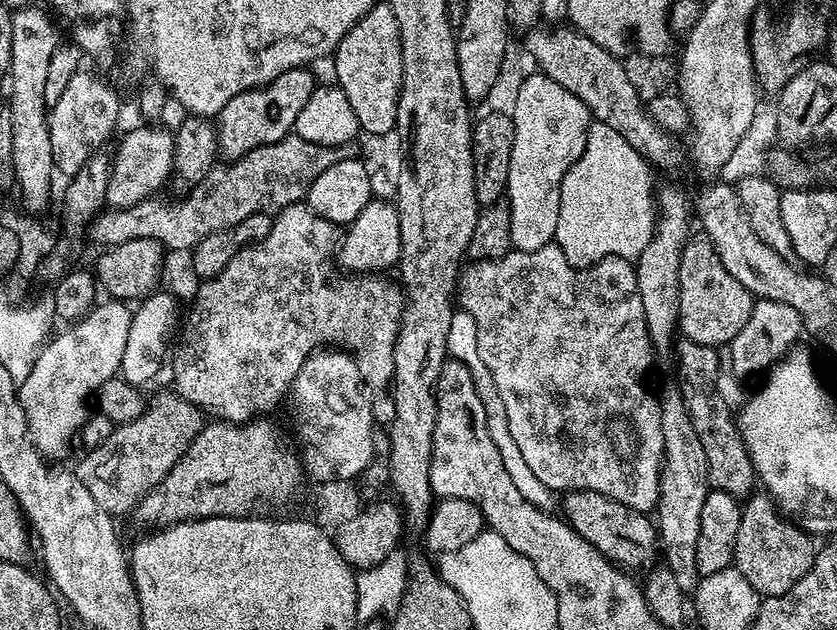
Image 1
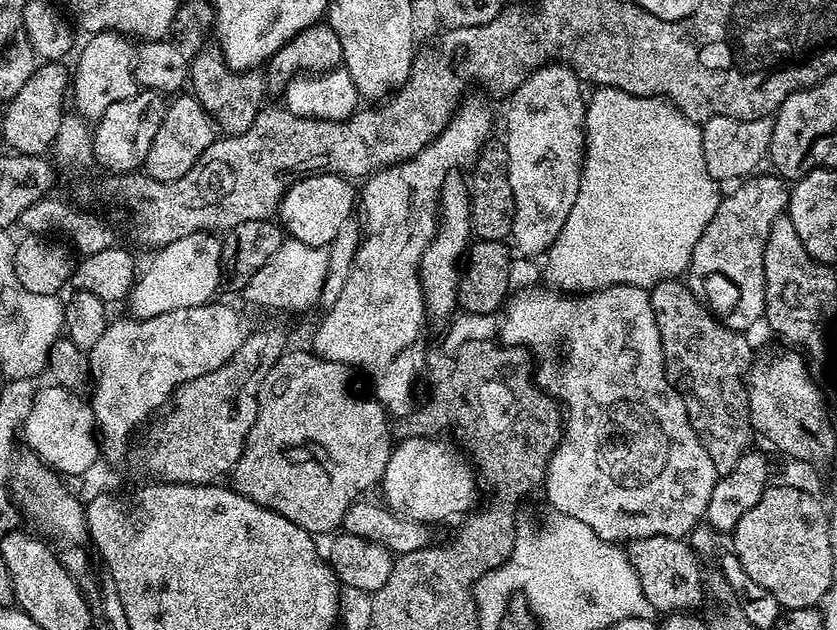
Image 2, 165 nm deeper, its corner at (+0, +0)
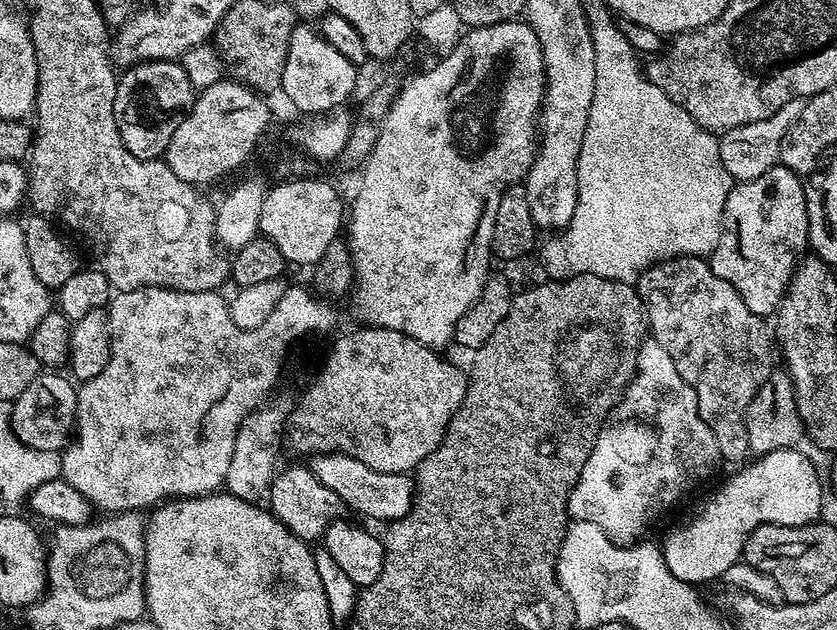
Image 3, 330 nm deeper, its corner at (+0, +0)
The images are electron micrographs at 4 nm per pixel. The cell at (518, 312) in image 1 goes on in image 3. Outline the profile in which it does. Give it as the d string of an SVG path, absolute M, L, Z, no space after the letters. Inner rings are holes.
M648 338L641 343L639 351L636 353L636 373L627 384L627 387L623 389L620 397L622 397L621 400L614 404L606 423L596 433L596 444L590 450L590 458L586 458L586 466L582 466L580 481L573 486L572 491L568 494L568 515L573 521L594 523L595 526L600 527L608 535L609 539L621 546L627 546L639 541L643 537L640 535L663 512L670 511L699 480L714 475L716 467L721 467L722 461L718 450L718 442L714 442L714 434L710 431L710 426L706 426L706 422L702 422L702 414L698 410L698 398L694 394L694 390L689 384L684 383L682 374L678 374L678 370L674 370L674 362L670 358L670 354L666 354L666 350L662 350L662 346L657 340Z

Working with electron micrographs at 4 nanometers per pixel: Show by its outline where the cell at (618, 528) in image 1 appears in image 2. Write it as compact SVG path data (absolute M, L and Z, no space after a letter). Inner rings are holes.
M643 536L627 545L628 561L638 574L638 582L642 586L642 594L646 594L646 602L650 602L653 610L660 614L688 614L706 600L706 576L700 573L697 553L692 551L691 543L675 536Z

